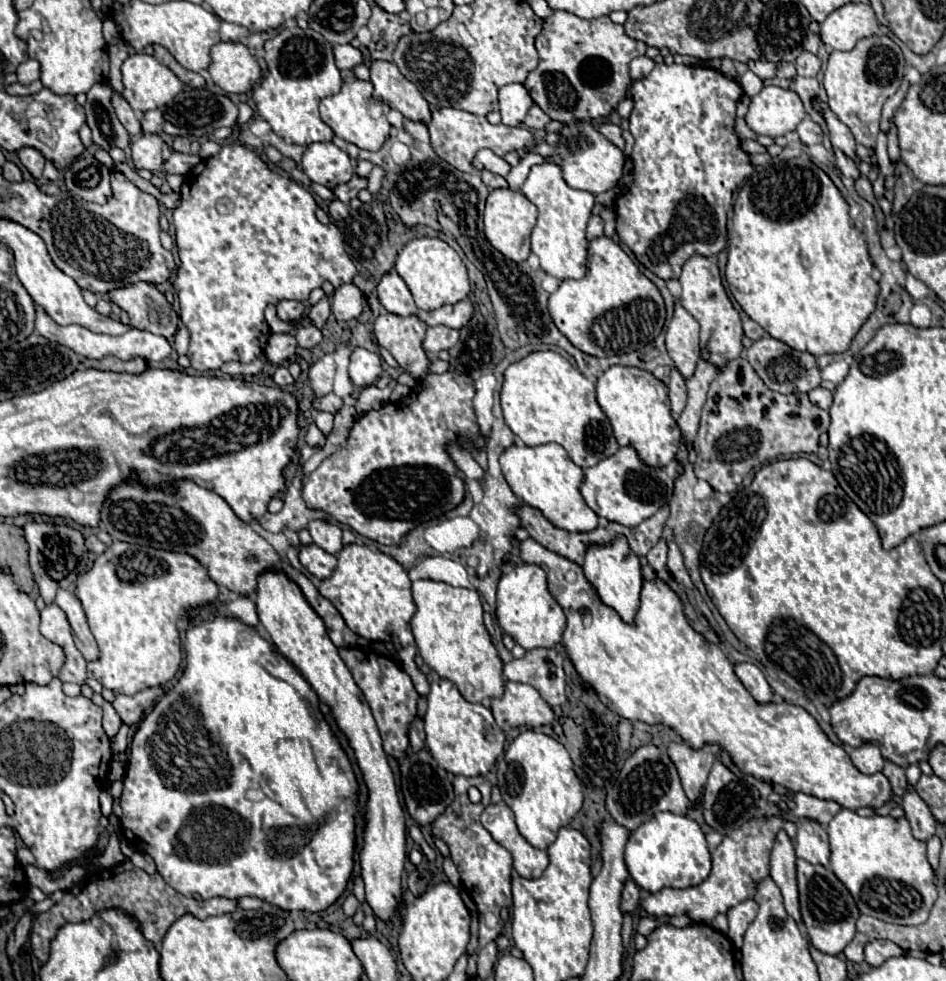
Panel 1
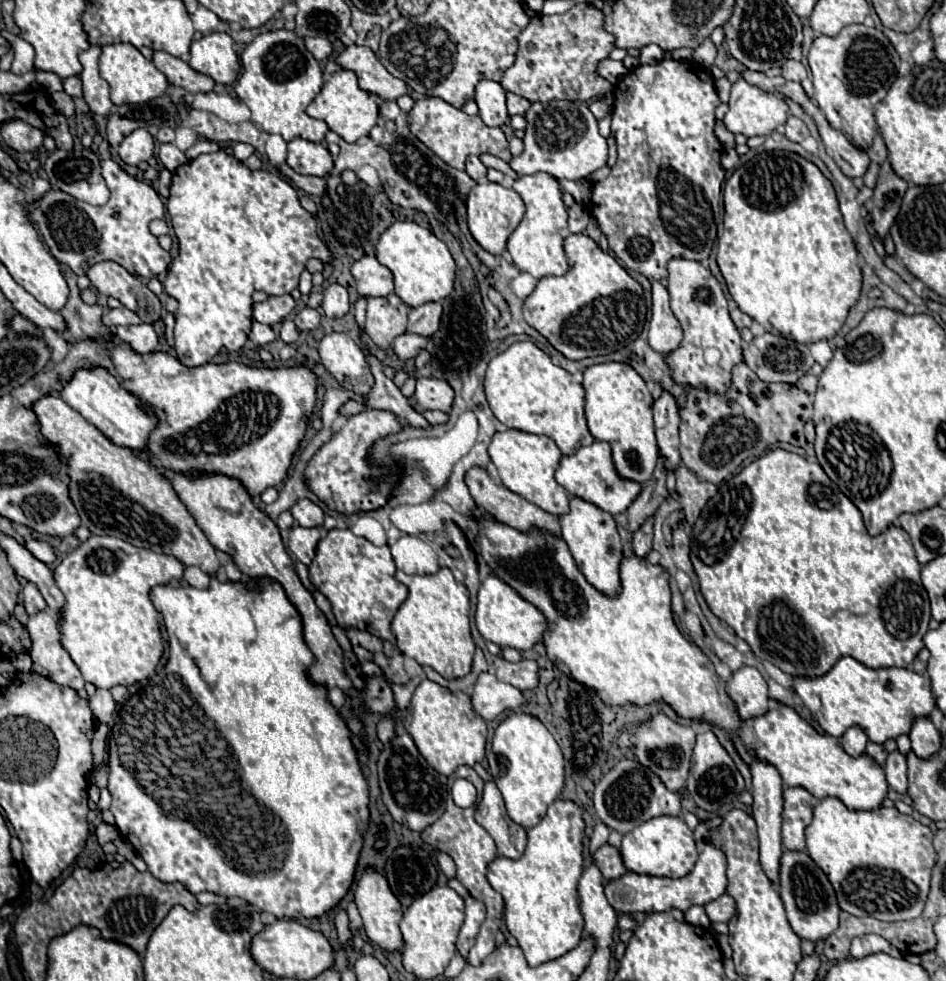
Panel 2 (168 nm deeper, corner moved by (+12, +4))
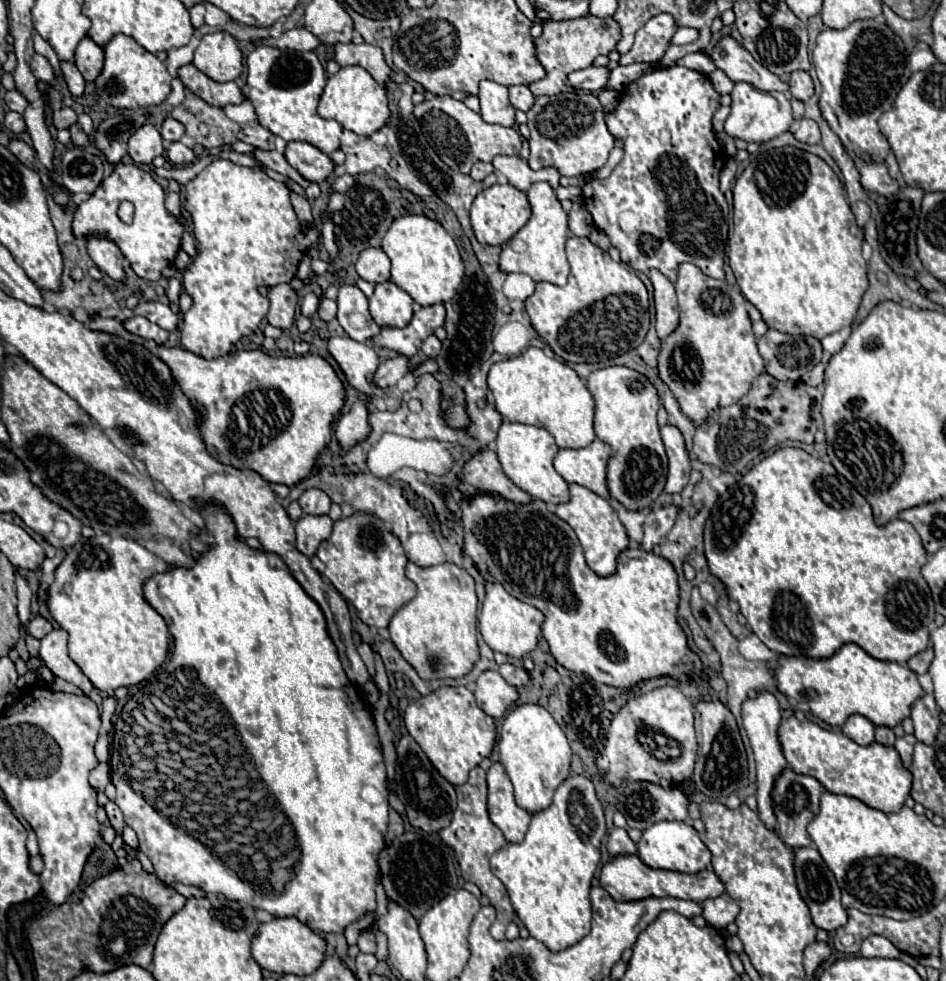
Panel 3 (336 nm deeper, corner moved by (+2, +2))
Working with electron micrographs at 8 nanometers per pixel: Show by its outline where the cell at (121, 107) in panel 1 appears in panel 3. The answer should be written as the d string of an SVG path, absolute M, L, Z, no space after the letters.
M83 37L75 49L75 67L87 81L95 81L103 67L103 47L93 43L93 39Z

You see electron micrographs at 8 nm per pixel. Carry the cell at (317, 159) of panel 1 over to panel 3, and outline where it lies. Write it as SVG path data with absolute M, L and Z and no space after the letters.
M289 141L283 155L287 163L293 169L297 169L301 177L305 177L307 181L321 183L333 171L333 161L325 153L321 153L317 147L305 141Z

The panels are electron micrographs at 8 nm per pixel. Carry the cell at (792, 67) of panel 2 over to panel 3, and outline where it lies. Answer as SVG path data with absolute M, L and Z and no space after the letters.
M793 71L791 73L789 93L791 93L791 97L795 97L795 99L799 99L803 103L811 99L811 95L813 95L813 81L811 81L807 71Z

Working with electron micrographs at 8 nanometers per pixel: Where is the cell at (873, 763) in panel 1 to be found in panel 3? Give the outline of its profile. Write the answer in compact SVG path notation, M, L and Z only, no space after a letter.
M851 715L851 717L847 717L847 721L843 723L841 731L849 739L853 739L855 743L859 743L859 745L869 745L869 743L875 741L873 739L875 725L867 717L863 717L863 715Z

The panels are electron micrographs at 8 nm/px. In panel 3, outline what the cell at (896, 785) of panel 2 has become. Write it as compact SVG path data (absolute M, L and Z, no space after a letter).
M903 735L903 737L897 737L897 741L895 741L895 749L897 749L897 753L901 755L901 759L903 759L903 763L905 763L905 767L911 767L911 755L913 755L913 745L915 745L915 735Z

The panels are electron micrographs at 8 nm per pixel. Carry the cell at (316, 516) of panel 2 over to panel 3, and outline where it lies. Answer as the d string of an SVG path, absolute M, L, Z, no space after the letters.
M307 489L299 497L299 505L307 515L327 515L331 507L331 499L321 489Z

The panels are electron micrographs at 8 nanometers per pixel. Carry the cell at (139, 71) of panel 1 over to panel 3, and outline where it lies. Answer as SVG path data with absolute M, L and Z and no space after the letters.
M115 35L105 45L105 65L95 79L95 93L105 103L117 109L135 109L135 107L151 107L159 105L167 99L171 91L171 75L163 61L159 61L153 53L143 49L135 39L127 35Z

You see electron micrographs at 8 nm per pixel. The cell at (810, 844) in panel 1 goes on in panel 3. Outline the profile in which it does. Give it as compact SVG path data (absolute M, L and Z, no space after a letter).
M785 767L785 771L781 771L781 775L775 779L775 785L773 785L773 791L771 791L773 811L775 811L775 817L777 817L779 835L787 845L791 845L791 847L809 847L811 845L807 825L819 811L821 793L823 793L823 787L817 779L813 779L811 775L795 773L791 767Z

